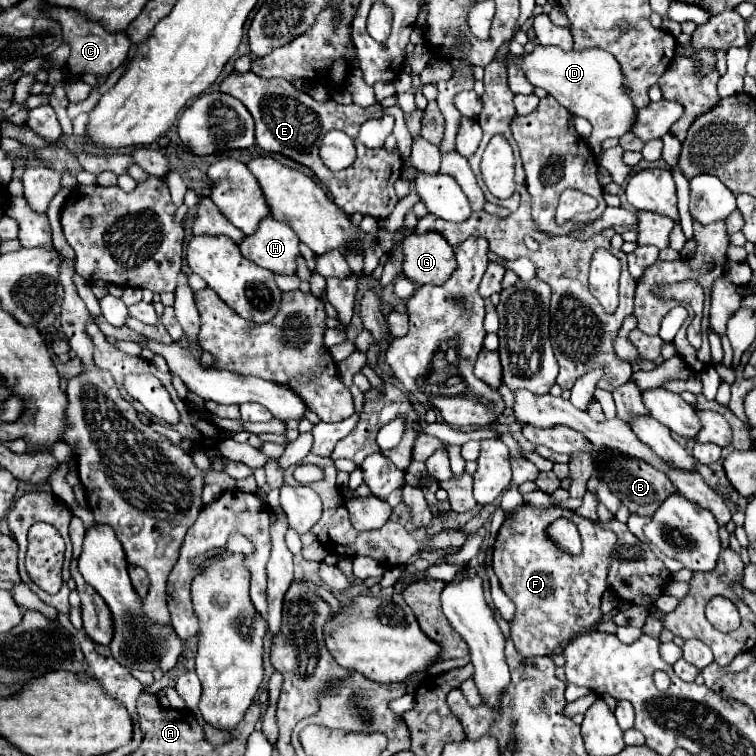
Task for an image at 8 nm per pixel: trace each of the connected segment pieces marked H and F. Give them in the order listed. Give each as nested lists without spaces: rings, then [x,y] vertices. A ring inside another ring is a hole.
[[[268,217],[260,223],[256,235],[246,237],[240,251],[246,259],[256,265],[276,273],[276,275],[296,275],[296,259],[300,255],[296,233],[284,223]]]
[[[524,503],[516,511],[506,513],[494,543],[494,573],[502,591],[516,603],[516,619],[510,625],[510,633],[522,657],[552,655],[556,647],[564,647],[576,635],[600,623],[600,599],[608,589],[606,571],[612,547],[616,547],[616,533],[566,509],[542,509]],[[560,517],[578,527],[584,545],[580,555],[564,553],[550,541],[548,527]]]

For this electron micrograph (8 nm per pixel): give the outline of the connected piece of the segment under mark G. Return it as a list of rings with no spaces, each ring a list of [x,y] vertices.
[[[412,233],[402,243],[402,273],[418,285],[440,285],[456,269],[456,257],[440,233]]]

